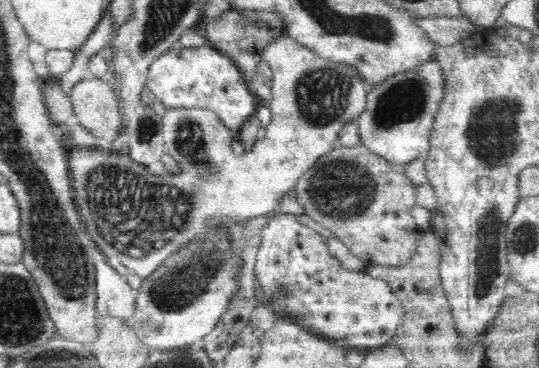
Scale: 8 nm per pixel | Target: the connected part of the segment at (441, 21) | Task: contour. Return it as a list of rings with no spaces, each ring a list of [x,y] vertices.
[[[441,16],[426,17],[415,20],[415,23],[428,34],[436,46],[450,46],[472,36],[477,30],[469,19]]]

